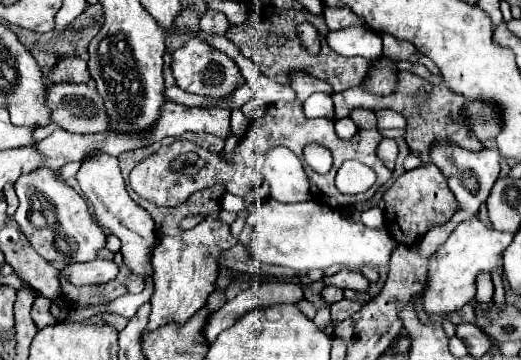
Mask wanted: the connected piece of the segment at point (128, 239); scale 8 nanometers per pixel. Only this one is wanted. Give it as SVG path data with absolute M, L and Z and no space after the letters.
M91 153L87 159L83 159L81 169L77 171L77 183L85 197L91 201L95 207L95 217L103 229L109 233L117 235L123 243L121 253L123 261L129 267L131 273L141 275L143 279L153 277L153 265L151 265L151 251L155 247L155 223L147 211L143 211L127 193L121 169L119 169L119 159L107 153Z

